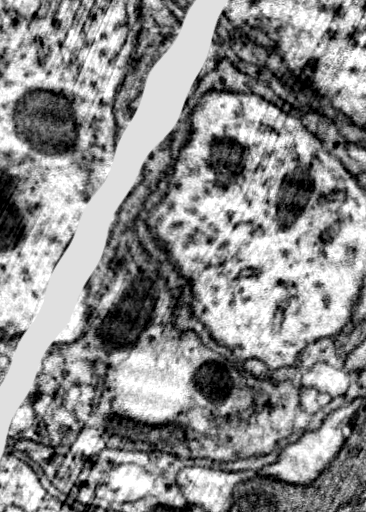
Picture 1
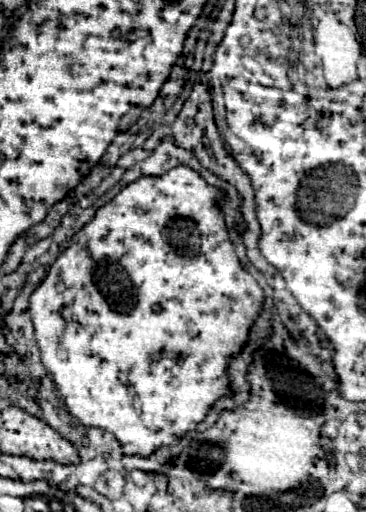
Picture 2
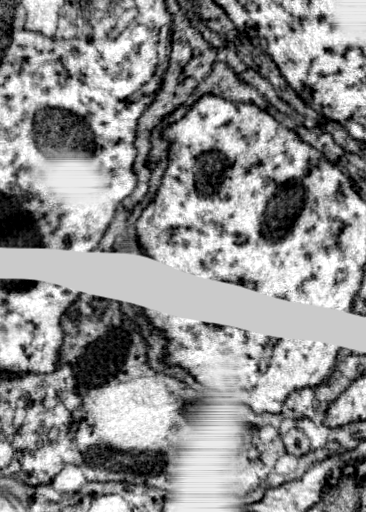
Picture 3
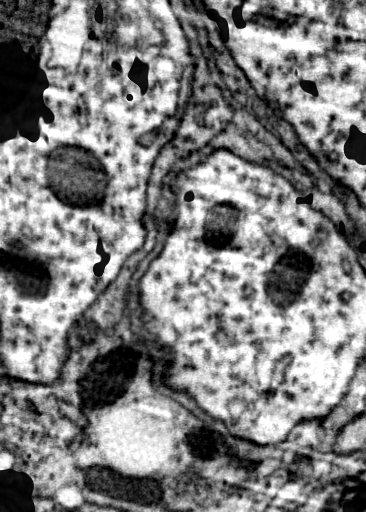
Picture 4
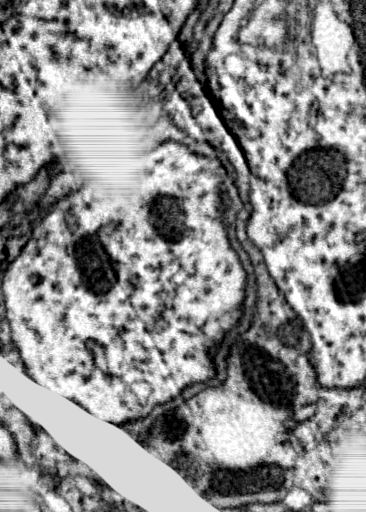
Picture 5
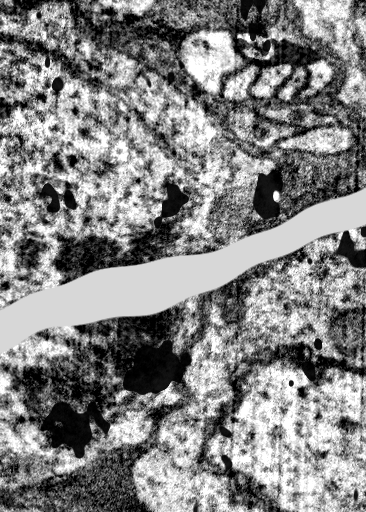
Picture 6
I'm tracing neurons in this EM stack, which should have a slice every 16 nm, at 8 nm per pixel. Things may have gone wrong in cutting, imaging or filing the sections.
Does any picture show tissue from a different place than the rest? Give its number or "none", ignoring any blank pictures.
6

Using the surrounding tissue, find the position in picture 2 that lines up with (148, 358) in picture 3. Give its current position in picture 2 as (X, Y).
(251, 390)

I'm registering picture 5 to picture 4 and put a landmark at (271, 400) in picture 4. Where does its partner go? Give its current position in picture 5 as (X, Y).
(106, 382)

